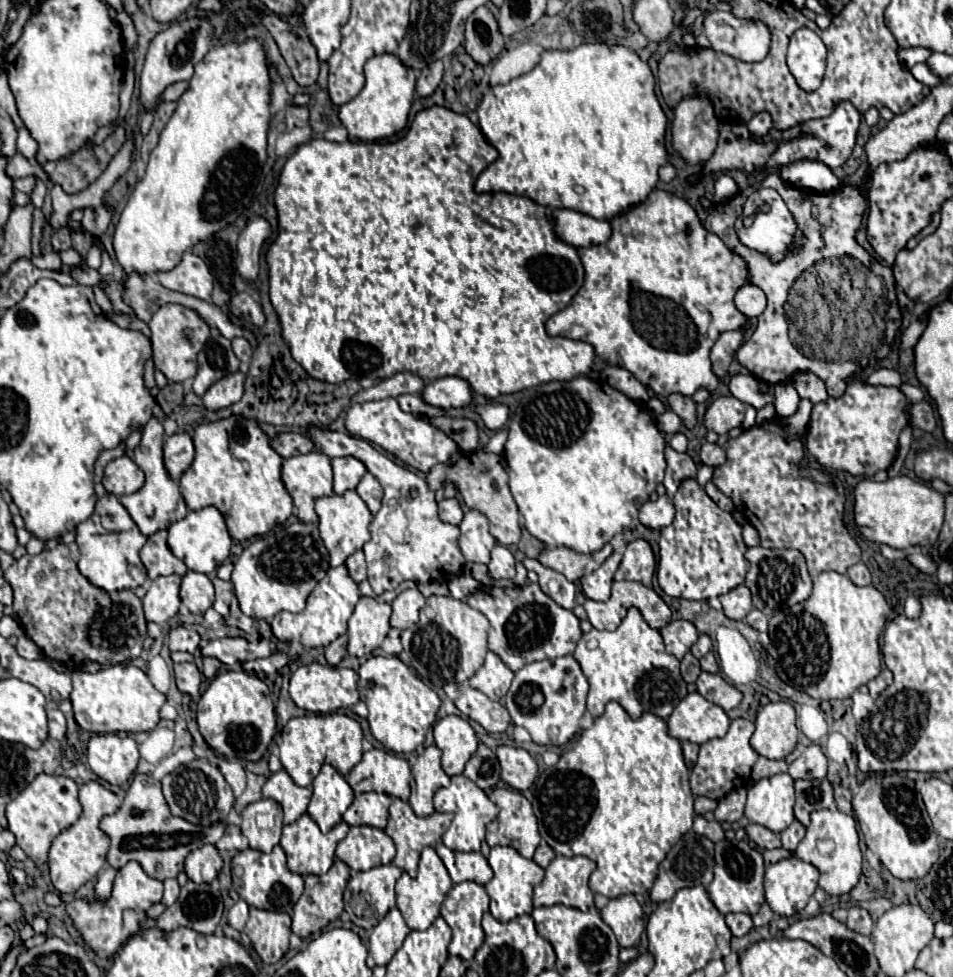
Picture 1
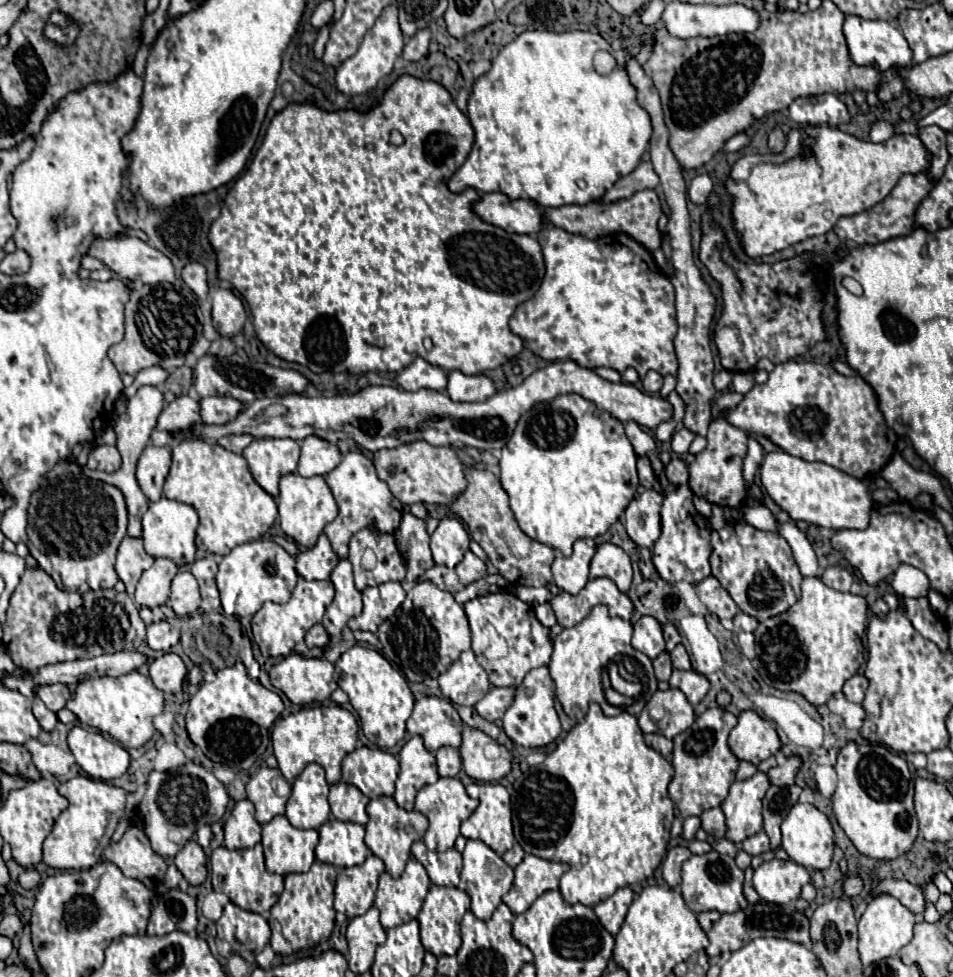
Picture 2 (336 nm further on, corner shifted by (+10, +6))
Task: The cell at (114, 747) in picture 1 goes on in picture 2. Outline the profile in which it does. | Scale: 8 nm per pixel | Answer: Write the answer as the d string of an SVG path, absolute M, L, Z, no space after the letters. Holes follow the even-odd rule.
M74 727L68 733L68 747L76 757L76 763L94 779L112 781L128 771L128 751L120 743L108 741L96 731Z

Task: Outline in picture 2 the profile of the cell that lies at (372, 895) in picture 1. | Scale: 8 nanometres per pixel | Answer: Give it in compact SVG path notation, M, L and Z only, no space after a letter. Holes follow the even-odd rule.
M368 855L362 865L346 867L336 879L334 909L346 917L364 915L374 905L378 877L384 871L384 863L376 855Z

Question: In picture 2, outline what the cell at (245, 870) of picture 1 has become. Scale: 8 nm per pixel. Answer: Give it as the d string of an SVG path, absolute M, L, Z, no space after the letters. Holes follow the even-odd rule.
M257 844L253 848L244 850L230 850L226 847L218 847L212 851L210 855L210 865L212 869L222 869L222 891L230 897L232 903L236 903L238 907L252 911L252 913L260 913L260 915L268 915L270 907L278 901L282 889L284 889L284 879L276 873L268 873L264 867L264 853L262 844Z

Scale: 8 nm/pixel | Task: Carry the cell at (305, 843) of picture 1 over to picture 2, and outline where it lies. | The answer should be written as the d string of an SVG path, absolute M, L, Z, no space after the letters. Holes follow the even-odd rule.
M274 817L262 825L262 847L266 869L270 873L306 873L314 863L318 833L314 829L296 829L286 817Z

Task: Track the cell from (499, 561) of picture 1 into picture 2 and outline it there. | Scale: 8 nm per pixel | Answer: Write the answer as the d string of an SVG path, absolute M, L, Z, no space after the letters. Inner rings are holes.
M466 551L464 559L454 567L454 573L458 575L460 587L466 587L466 585L486 577L486 567L484 567L484 561L480 561L472 551Z

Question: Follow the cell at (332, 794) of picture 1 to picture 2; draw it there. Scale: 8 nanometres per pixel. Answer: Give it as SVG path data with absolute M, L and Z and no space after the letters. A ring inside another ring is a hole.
M316 763L306 765L306 769L294 779L292 793L286 801L286 817L298 829L320 829L330 819L330 805L328 805L328 783L324 779L324 769Z

